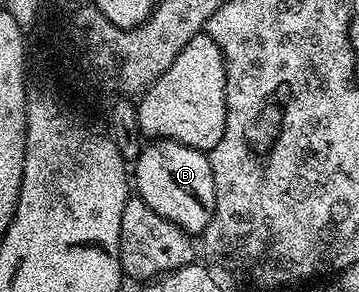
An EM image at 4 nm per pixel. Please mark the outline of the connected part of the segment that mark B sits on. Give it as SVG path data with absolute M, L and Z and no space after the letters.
M168 138L151 140L139 150L133 162L133 190L157 216L165 216L185 233L202 235L215 211L215 189L210 157Z

